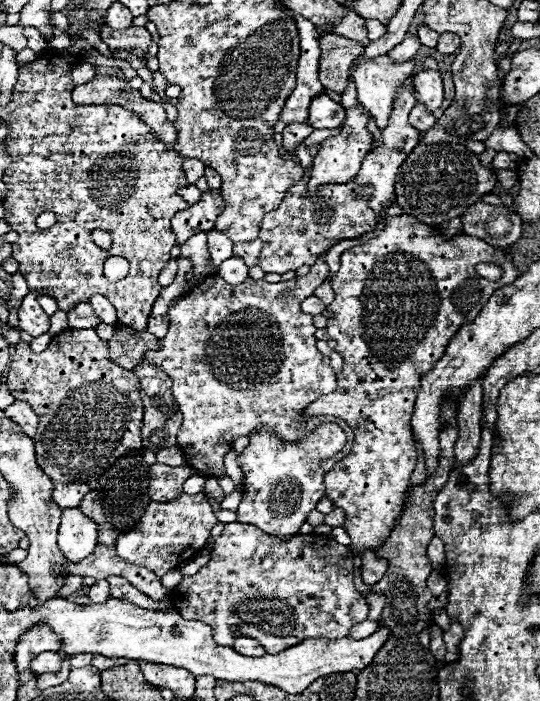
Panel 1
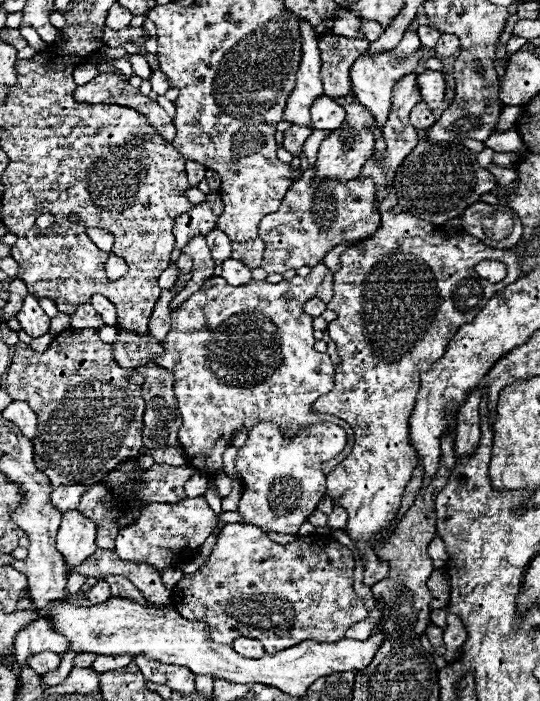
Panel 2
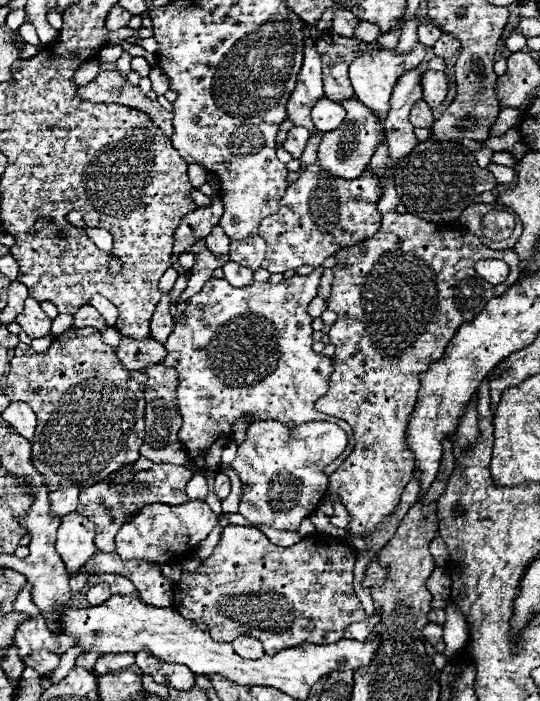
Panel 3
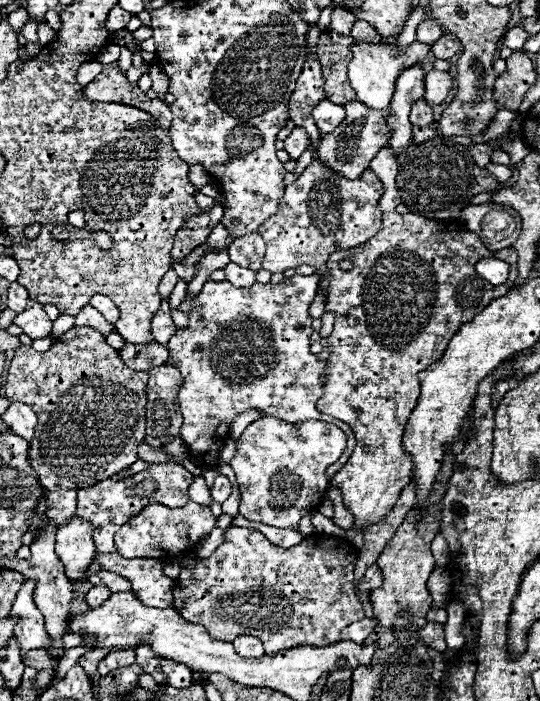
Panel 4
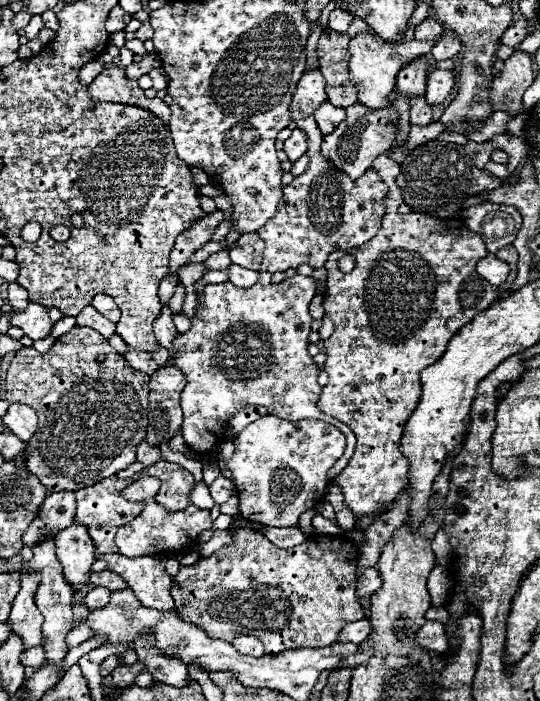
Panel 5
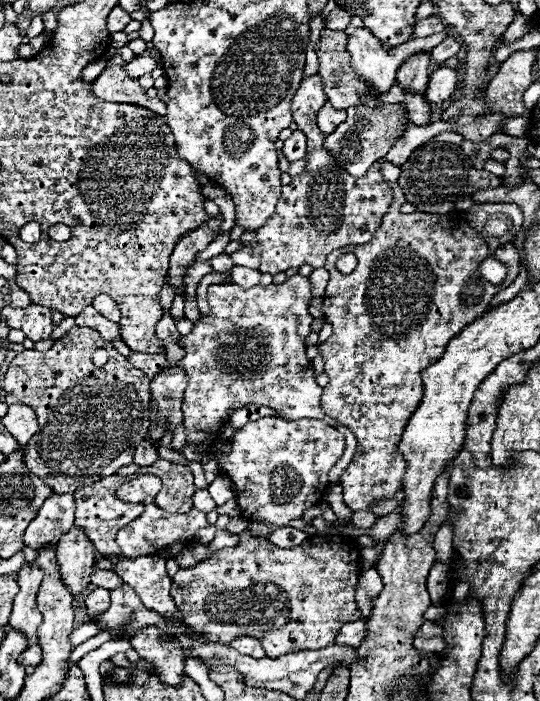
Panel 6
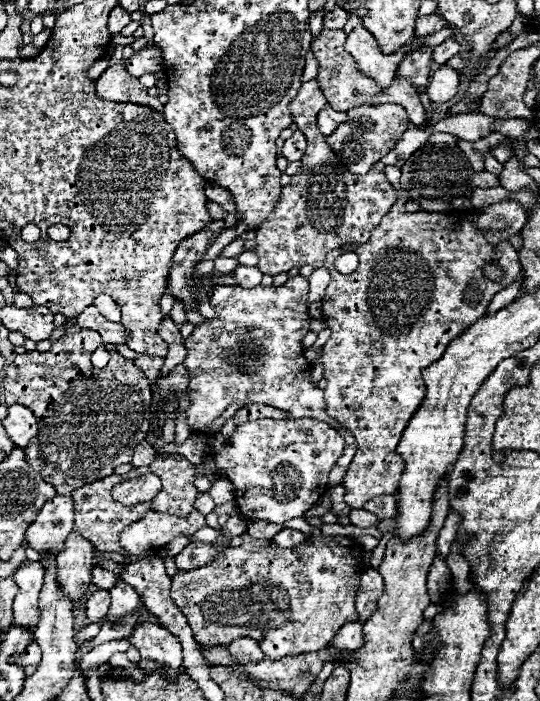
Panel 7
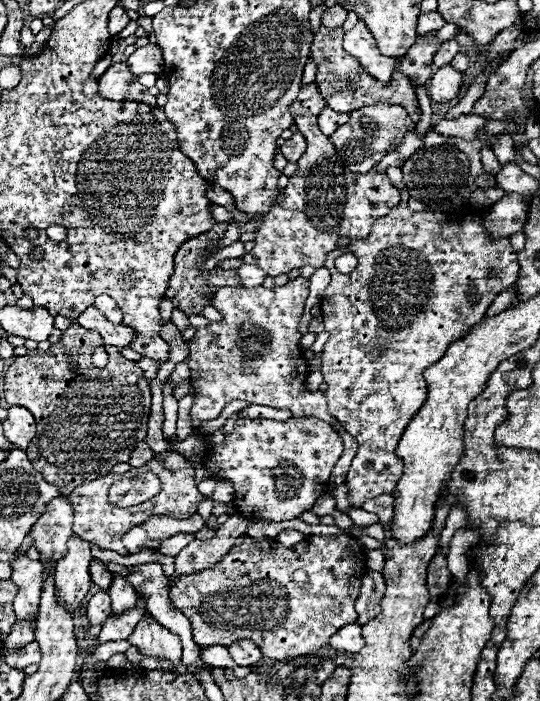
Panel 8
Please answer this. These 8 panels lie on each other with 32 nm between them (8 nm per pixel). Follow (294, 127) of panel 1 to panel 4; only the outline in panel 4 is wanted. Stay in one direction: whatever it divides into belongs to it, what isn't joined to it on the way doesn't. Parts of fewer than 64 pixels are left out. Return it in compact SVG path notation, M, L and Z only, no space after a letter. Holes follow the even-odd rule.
M294 128L292 134L284 140L284 150L290 154L290 160L298 160L308 148L308 134L304 128Z

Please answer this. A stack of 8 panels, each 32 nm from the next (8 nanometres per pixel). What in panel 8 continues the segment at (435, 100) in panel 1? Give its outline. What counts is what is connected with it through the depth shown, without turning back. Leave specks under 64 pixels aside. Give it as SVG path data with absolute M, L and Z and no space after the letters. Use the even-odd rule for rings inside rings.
M442 66L442 68L438 68L432 74L430 86L428 86L428 94L438 104L450 102L450 100L454 100L460 94L462 82L464 82L464 74L462 72L458 72L452 66Z

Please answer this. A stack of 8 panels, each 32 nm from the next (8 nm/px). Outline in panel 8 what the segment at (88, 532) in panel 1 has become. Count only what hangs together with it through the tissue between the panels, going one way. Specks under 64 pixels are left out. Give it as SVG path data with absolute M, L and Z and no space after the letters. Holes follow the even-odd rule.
M72 536L68 540L68 552L62 560L58 560L54 572L54 588L56 598L68 606L68 612L74 612L84 602L90 588L88 566L92 562L88 542Z

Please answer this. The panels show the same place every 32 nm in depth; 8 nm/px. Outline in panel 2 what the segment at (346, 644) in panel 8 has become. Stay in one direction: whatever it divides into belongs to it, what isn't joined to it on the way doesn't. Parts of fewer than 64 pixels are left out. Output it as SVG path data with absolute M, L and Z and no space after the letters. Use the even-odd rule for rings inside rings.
M376 606L366 620L362 620L362 622L358 622L358 624L352 624L352 626L346 630L346 636L354 638L354 640L366 640L366 638L370 638L372 632L374 632L374 628L376 628L376 624L378 624L380 618L382 618L382 616L380 616L380 608L382 608L382 606Z

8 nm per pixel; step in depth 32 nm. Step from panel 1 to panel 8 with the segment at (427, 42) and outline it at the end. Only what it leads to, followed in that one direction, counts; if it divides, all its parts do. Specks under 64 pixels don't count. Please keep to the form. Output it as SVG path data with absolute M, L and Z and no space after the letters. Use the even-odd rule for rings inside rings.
M438 12L420 14L420 18L418 18L418 34L426 34L430 30L440 30L444 24L446 24L446 20L442 20L442 16L438 16Z

